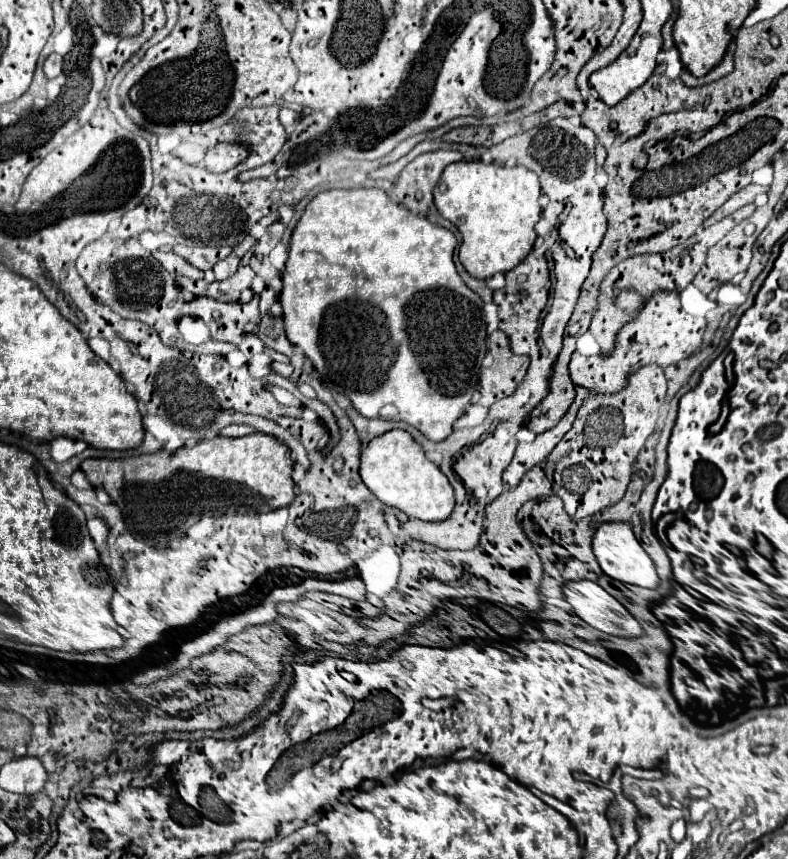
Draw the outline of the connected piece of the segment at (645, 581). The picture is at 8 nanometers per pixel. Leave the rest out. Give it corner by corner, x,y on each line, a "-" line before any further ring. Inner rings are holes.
602,523
598,527
598,531
594,533
592,547
594,547
594,555
596,555
602,571
608,577
622,581
622,583
636,585
636,587
648,587
648,589
658,587
660,579
656,575
656,567
654,567
652,559
648,557
648,553
638,543
638,539
634,537
630,523

